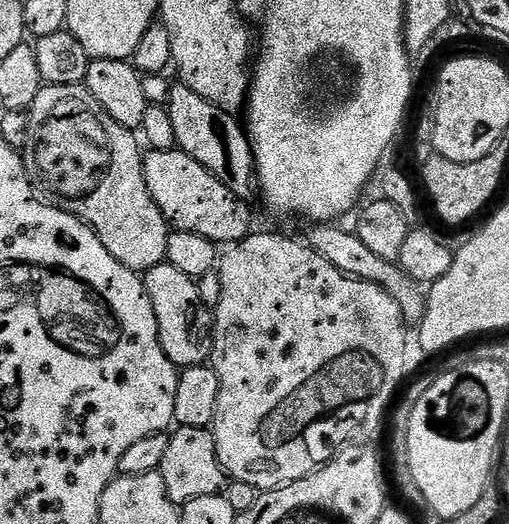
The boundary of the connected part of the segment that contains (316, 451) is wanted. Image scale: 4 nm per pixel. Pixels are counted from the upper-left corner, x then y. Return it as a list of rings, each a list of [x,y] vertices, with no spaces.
[[[249,233],[240,242],[231,243],[228,250],[219,255],[218,273],[222,280],[222,300],[214,307],[211,365],[218,376],[218,408],[214,412],[211,432],[218,448],[218,460],[225,475],[237,482],[252,485],[257,492],[277,490],[291,482],[302,480],[321,466],[331,462],[346,446],[364,444],[380,430],[380,421],[404,378],[408,366],[408,330],[402,308],[396,297],[378,284],[343,274],[326,256],[309,246],[307,241],[287,238],[284,234]]]

